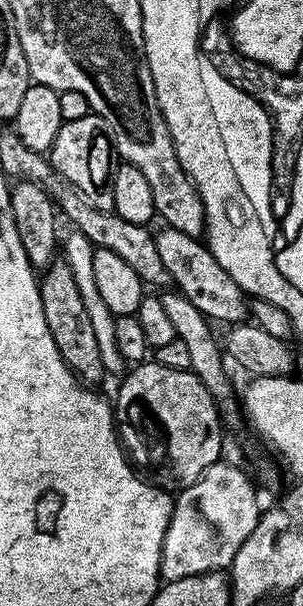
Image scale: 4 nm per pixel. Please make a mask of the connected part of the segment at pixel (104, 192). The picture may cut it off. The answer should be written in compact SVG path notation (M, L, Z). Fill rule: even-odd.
M93 113L80 117L80 121L68 121L62 124L56 141L48 152L51 167L65 182L79 191L90 204L101 211L114 210L112 185L116 152L108 128L99 115Z

